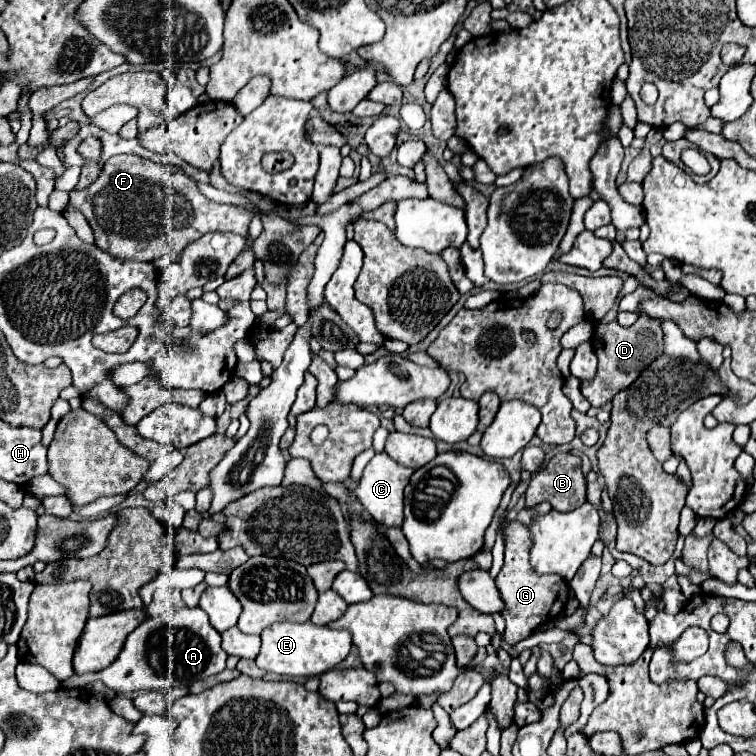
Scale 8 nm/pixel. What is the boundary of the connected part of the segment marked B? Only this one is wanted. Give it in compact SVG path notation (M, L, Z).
M557 454L533 476L525 492L525 504L533 508L543 500L549 500L561 512L569 512L585 502L585 476L579 456Z

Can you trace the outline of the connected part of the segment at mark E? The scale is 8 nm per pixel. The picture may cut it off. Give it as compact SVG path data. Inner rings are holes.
M275 622L263 630L261 640L261 652L255 660L257 666L281 676L321 676L345 660L351 650L351 634L347 630L331 630L313 622Z

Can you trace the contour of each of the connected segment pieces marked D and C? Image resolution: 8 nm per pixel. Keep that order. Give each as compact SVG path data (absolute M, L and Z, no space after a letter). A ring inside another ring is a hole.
M639 314L637 322L631 328L623 328L617 322L611 322L607 326L595 326L591 344L599 358L599 368L591 382L581 384L581 392L591 406L603 406L611 402L617 392L637 380L639 372L643 372L643 368L647 368L651 360L657 360L663 354L663 330L659 328L659 322L663 320Z
M385 452L375 454L371 462L365 466L361 482L355 488L355 496L361 500L363 508L377 520L387 526L401 526L403 524L403 488L407 486L413 470L407 466L397 464Z

